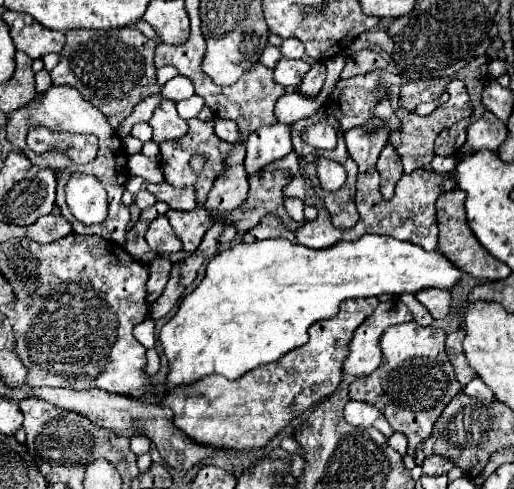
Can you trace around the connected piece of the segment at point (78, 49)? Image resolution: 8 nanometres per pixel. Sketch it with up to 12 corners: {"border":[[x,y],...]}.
{"border":[[136,28],[70,30],[52,84],[118,128],[160,92]]}

